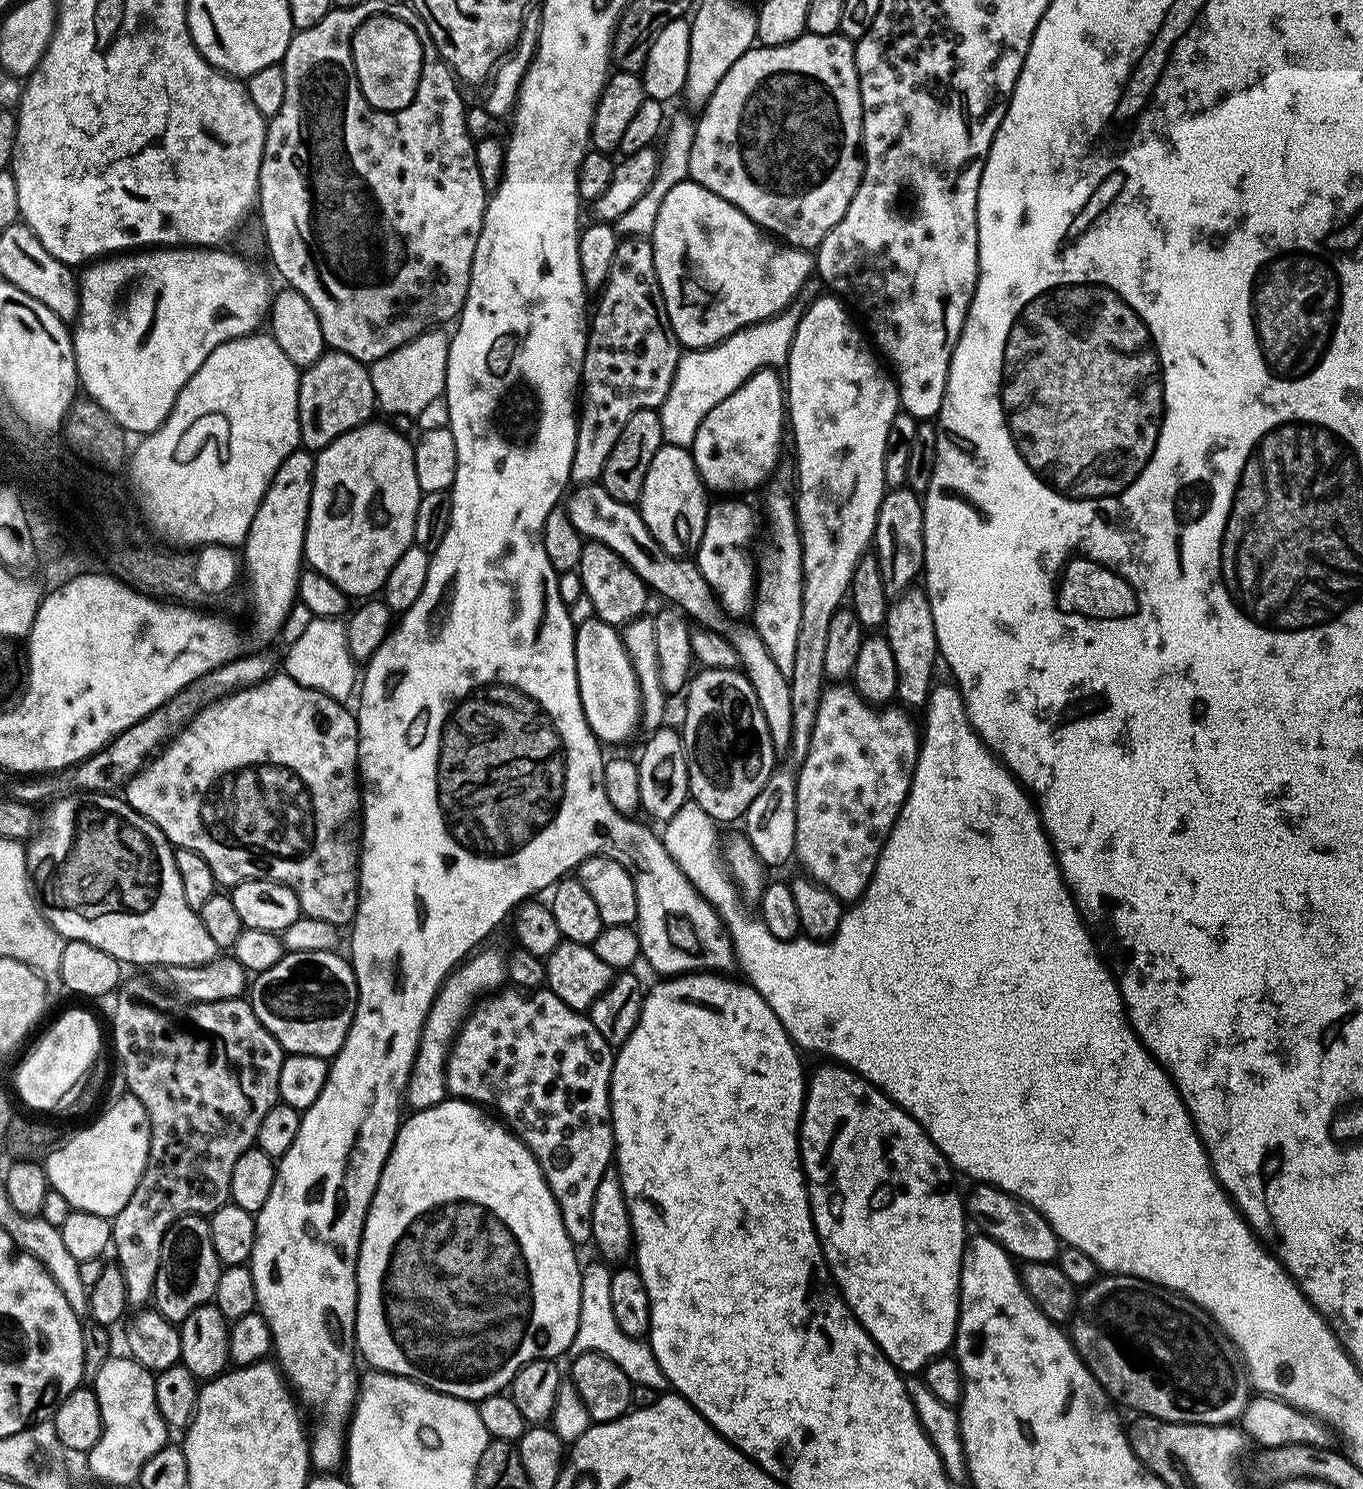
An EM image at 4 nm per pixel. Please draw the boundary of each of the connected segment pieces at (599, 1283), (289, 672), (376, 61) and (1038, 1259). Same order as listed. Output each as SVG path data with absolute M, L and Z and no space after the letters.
M603 1262L595 1263L585 1263L580 1269L578 1330L574 1334L574 1342L569 1346L567 1355L575 1358L583 1352L597 1352L617 1364L622 1374L626 1374L626 1378L633 1384L650 1386L656 1392L663 1393L669 1387L669 1382L662 1366L658 1366L658 1358L651 1343L622 1334L622 1330L618 1330L618 1322L614 1322L614 1306L610 1306L610 1282L613 1269Z
M313 617L297 636L286 656L285 675L294 678L299 685L326 693L340 703L347 703L355 691L358 674L354 672L355 663L345 642L343 621Z
M375 15L374 18L368 19L366 26L359 26L360 32L354 44L358 72L366 96L376 106L398 108L406 104L414 92L420 64L420 50L414 34L410 32L411 26L401 19L389 18L386 15Z
M977 1183L975 1187L976 1189L966 1196L966 1216L971 1223L973 1220L980 1227L977 1229L983 1235L999 1242L1009 1256L1020 1262L1051 1264L1057 1259L1062 1247L1061 1241L1038 1210L1034 1210L1029 1204L1021 1203L1009 1192L1003 1192L992 1184Z

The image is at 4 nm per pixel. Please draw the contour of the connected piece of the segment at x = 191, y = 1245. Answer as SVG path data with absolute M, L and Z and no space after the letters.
M183 1216L178 1218L168 1227L166 1234L162 1238L158 1274L152 1291L155 1311L162 1313L170 1323L180 1325L191 1312L198 1310L198 1306L213 1303L221 1271L222 1265L218 1254L214 1254L214 1242L210 1242L207 1219L203 1216Z

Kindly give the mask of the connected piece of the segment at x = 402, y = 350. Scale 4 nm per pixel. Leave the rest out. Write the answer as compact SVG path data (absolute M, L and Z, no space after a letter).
M443 327L429 328L427 332L418 334L410 342L398 346L390 354L371 361L370 371L372 385L379 411L393 412L396 416L416 416L424 412L436 399L444 396L444 383L446 382L446 370L448 369L448 346L450 343L449 333Z

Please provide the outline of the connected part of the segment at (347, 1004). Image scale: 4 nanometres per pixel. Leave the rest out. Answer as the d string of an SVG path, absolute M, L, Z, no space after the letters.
M289 952L250 984L250 1003L258 1022L280 1043L285 1053L331 1058L344 1045L356 1013L356 976L351 963L336 952Z

